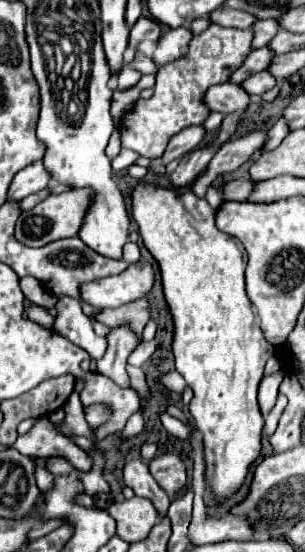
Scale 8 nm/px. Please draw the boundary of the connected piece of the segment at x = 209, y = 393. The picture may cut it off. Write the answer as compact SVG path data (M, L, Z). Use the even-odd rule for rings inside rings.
M138 185L132 193L132 217L138 223L146 249L160 265L166 303L174 317L172 351L176 357L176 371L194 391L190 415L202 435L206 479L214 499L224 503L244 485L250 465L262 451L264 419L256 395L258 383L264 375L264 365L274 355L274 347L266 343L256 323L252 303L244 291L244 247L238 243L238 239L216 229L214 213L216 211L208 205L208 201L204 197L196 197L190 189L174 191L156 185Z

